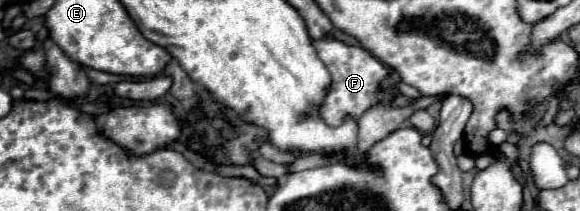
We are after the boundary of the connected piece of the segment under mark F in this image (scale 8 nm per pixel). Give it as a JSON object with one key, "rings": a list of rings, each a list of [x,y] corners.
{"rings":[[[336,39],[314,41],[318,57],[328,65],[332,75],[332,87],[320,107],[320,115],[328,125],[340,125],[346,115],[360,117],[372,103],[376,103],[376,87],[388,77],[388,69],[360,47],[350,47]]]}

